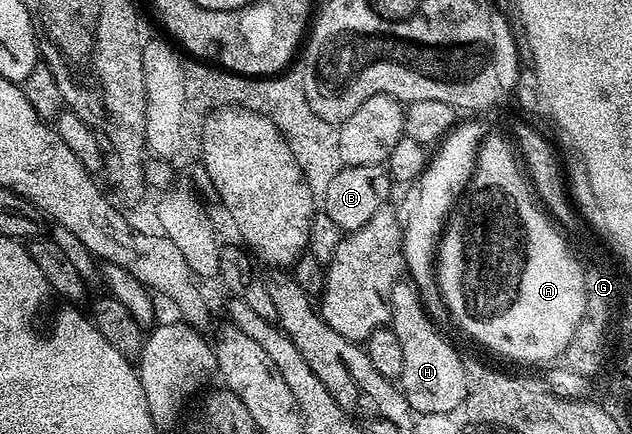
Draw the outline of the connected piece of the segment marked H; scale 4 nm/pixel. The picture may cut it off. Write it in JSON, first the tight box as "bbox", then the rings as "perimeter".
{"bbox":[389,280,465,414],"perimeter":[[[412,280],[398,281],[391,291],[389,319],[391,328],[399,339],[399,347],[403,347],[403,371],[399,378],[399,388],[414,414],[418,409],[445,410],[456,405],[465,389],[461,365],[458,365],[462,354],[440,333],[442,330],[425,310],[421,293]]]}

